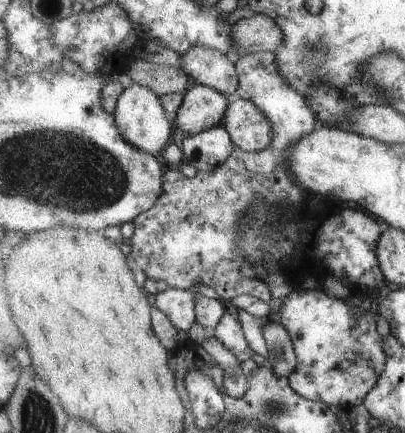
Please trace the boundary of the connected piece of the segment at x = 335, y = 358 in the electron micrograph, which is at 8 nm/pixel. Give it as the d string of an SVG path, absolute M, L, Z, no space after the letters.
M294 287L294 290L283 298L284 304L280 312L261 319L262 325L274 320L284 324L290 331L297 355L295 372L289 377L293 390L308 400L324 402L328 407L333 406L335 410L364 404L366 396L378 385L387 362L383 338L376 328L377 321L374 320L376 317L369 310L360 312L352 308L348 299L349 297L339 299L328 296L322 289L300 291L298 287Z

